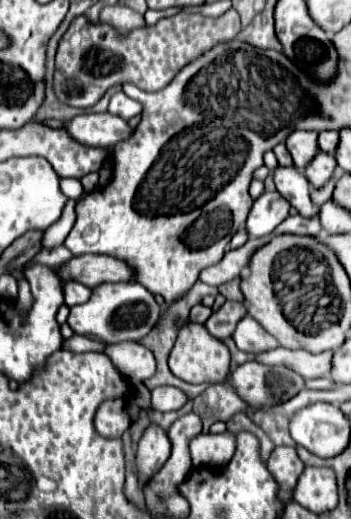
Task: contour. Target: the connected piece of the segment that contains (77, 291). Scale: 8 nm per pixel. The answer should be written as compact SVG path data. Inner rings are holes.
M68 281L68 283L64 283L64 299L66 299L66 305L68 305L68 307L88 301L90 295L92 295L90 287L86 287L86 285L78 283L78 281Z

